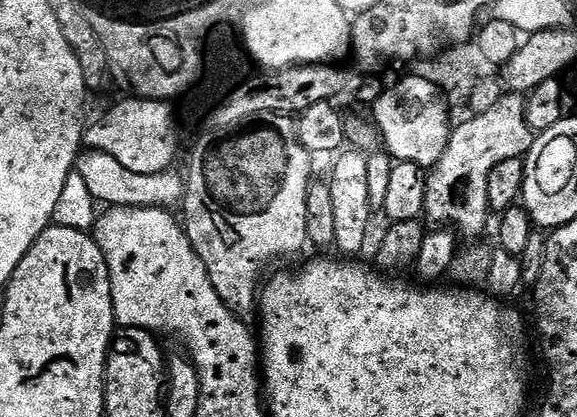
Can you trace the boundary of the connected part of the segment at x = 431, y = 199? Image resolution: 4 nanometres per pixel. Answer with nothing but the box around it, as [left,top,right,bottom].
[423,92,534,239]

